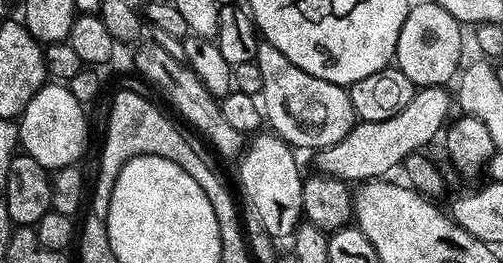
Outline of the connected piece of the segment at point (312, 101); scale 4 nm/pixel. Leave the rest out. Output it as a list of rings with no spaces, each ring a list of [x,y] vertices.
[[[261,41],[255,69],[260,69],[260,90],[262,95],[262,114],[270,125],[271,133],[279,135],[289,146],[319,152],[330,144],[338,144],[346,132],[350,132],[357,121],[352,111],[347,89],[330,80],[318,80],[310,72],[302,72],[298,64],[290,64],[278,48],[269,42]]]

